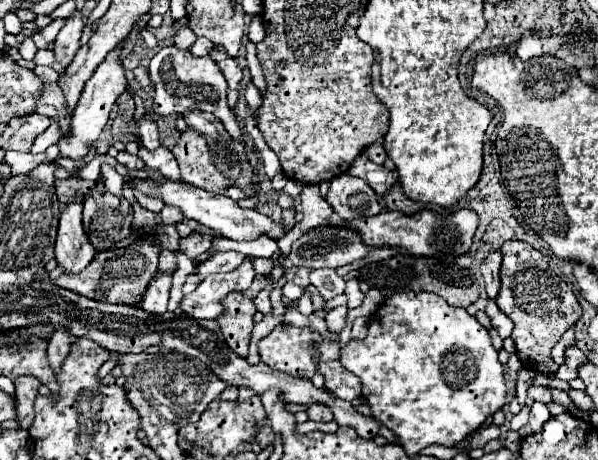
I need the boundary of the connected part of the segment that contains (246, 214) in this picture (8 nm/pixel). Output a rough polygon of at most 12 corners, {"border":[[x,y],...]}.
{"border":[[136,180],[148,196],[232,240],[290,230],[186,182]]}

